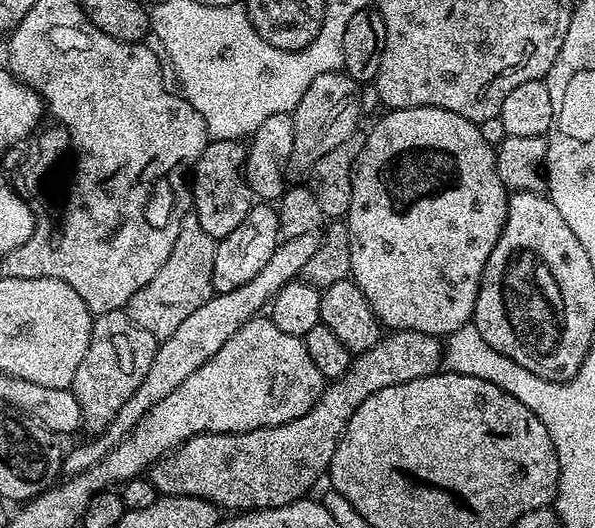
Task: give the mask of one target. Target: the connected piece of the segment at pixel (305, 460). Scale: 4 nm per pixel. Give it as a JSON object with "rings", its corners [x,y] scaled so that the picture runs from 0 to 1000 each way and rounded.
{"rings":[[[666,625],[639,638],[627,659],[595,672],[587,697],[573,714],[551,722],[543,735],[543,748],[499,795],[486,795],[471,807],[447,807],[430,814],[413,814],[408,822],[333,822],[294,847],[276,867],[266,867],[252,884],[250,903],[269,938],[291,943],[341,943],[365,962],[382,970],[413,970],[417,966],[457,966],[467,958],[482,958],[501,951],[518,934],[516,926],[551,896],[560,856],[570,831],[583,814],[593,780],[620,750],[654,735],[661,727],[681,727],[687,720],[713,716],[739,706],[748,686],[748,655],[729,633]]]}

